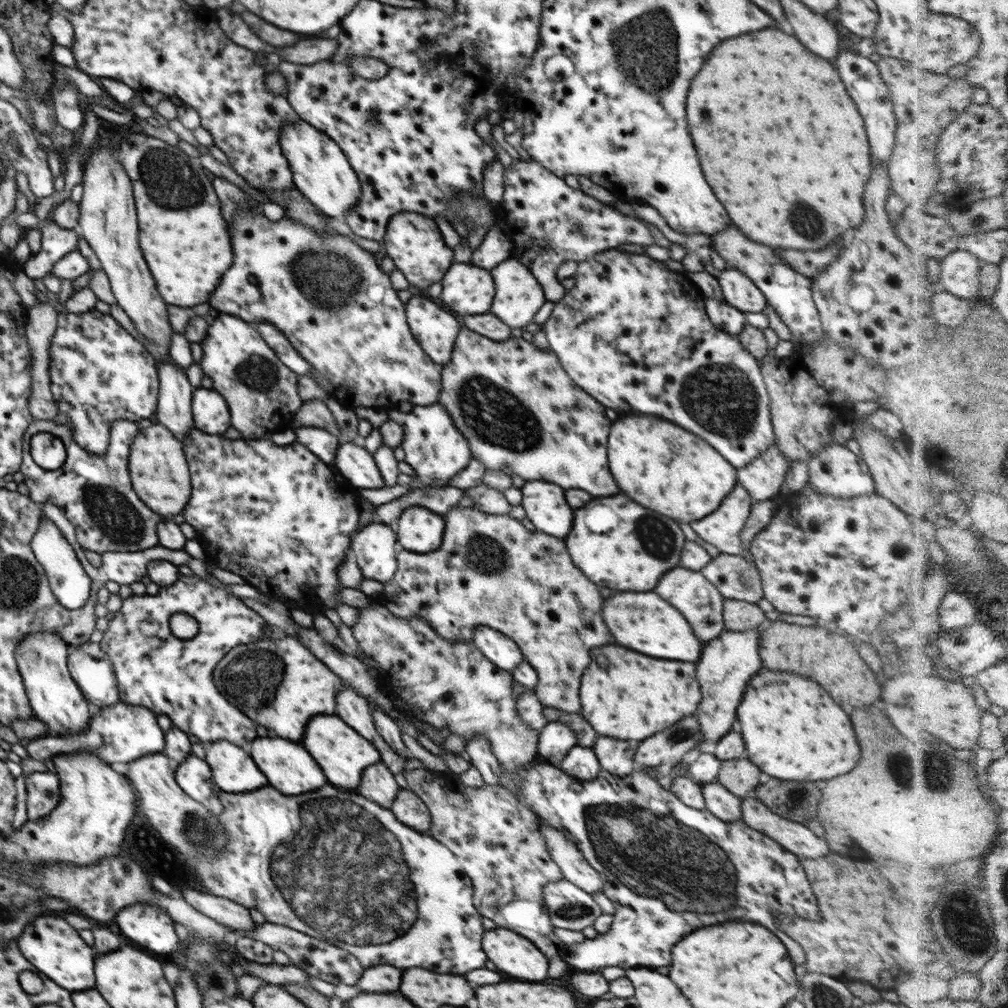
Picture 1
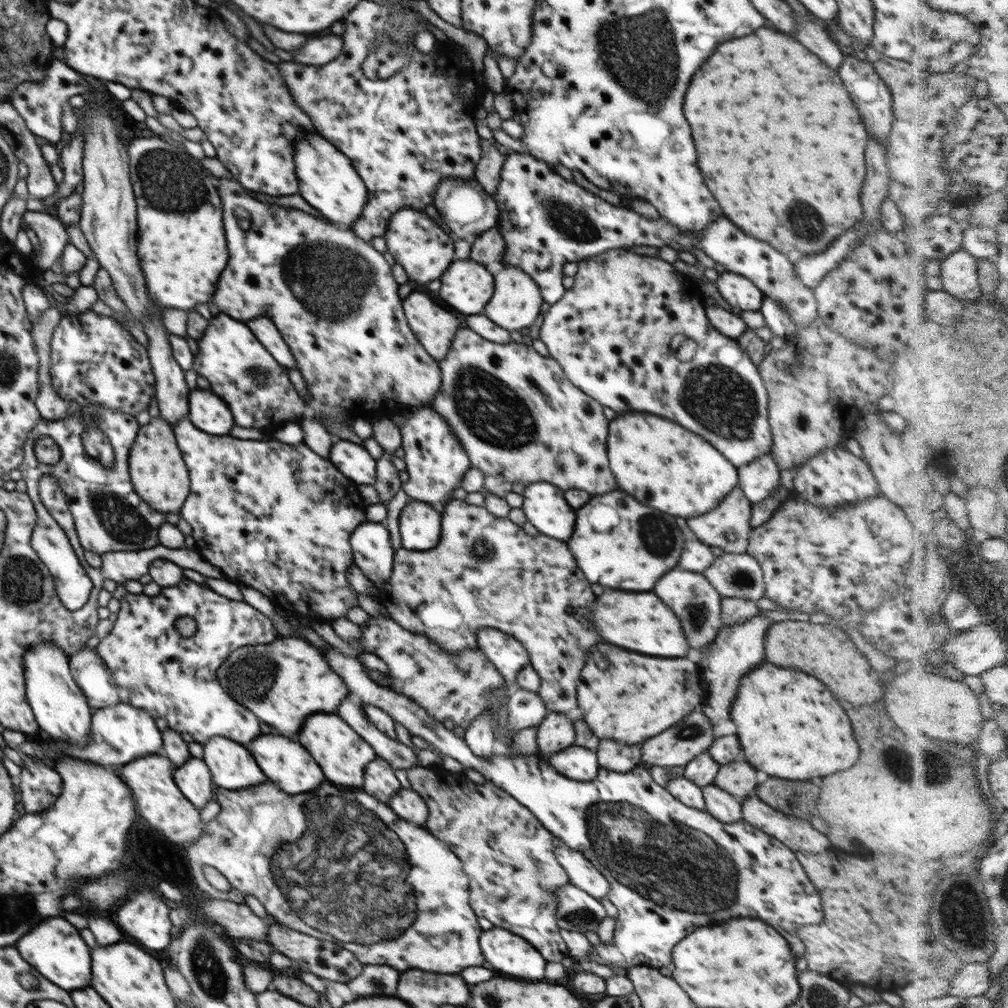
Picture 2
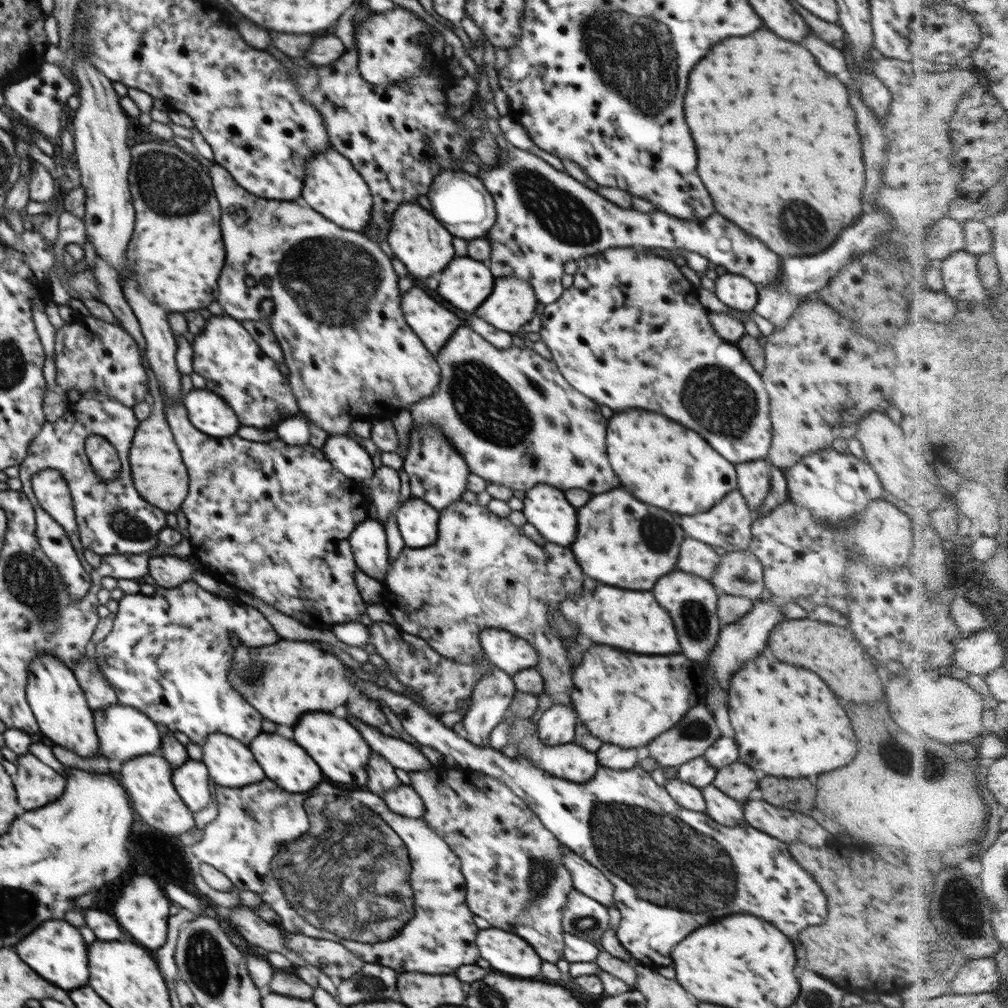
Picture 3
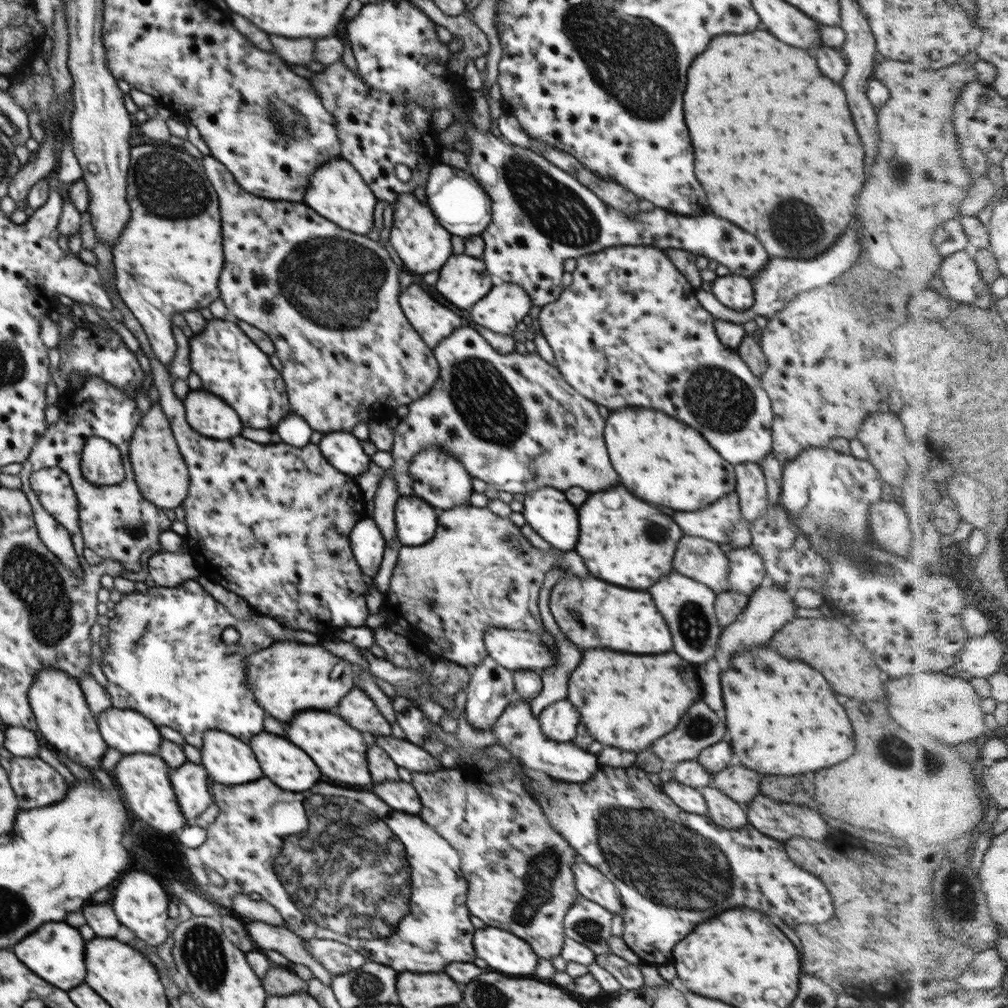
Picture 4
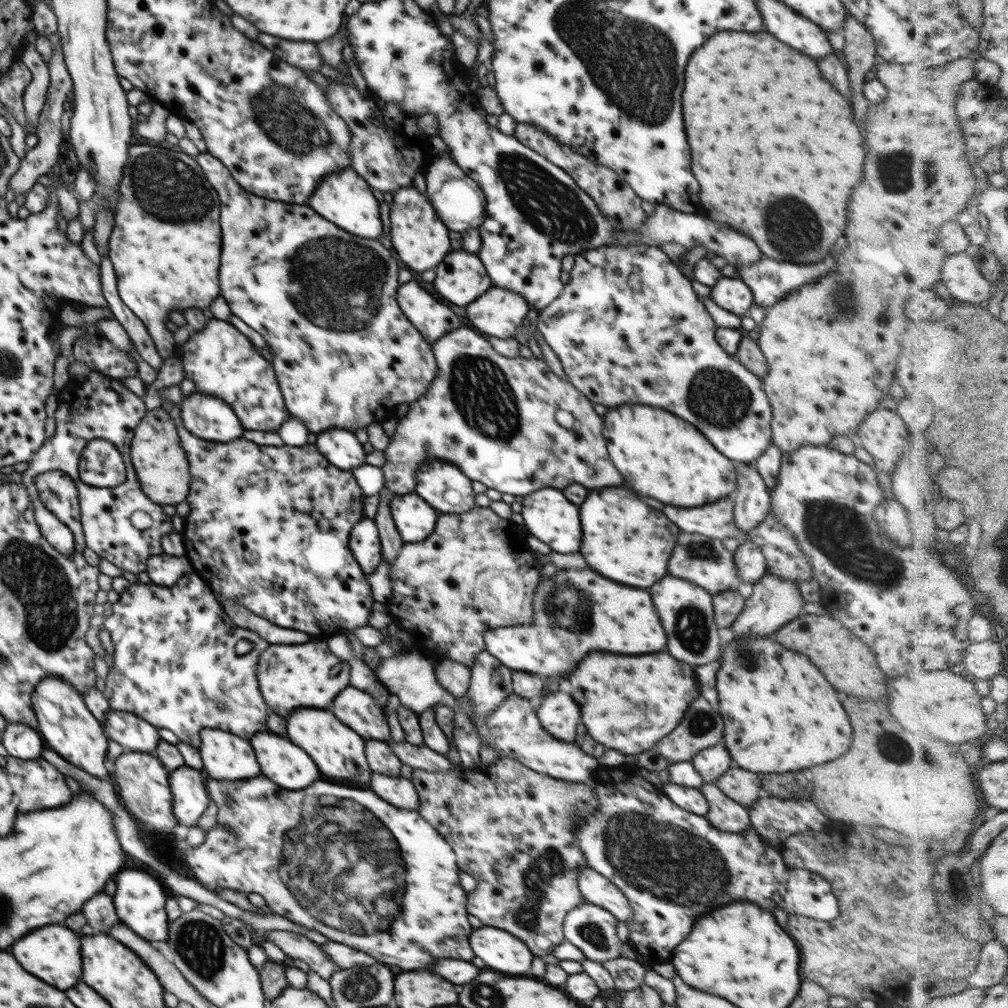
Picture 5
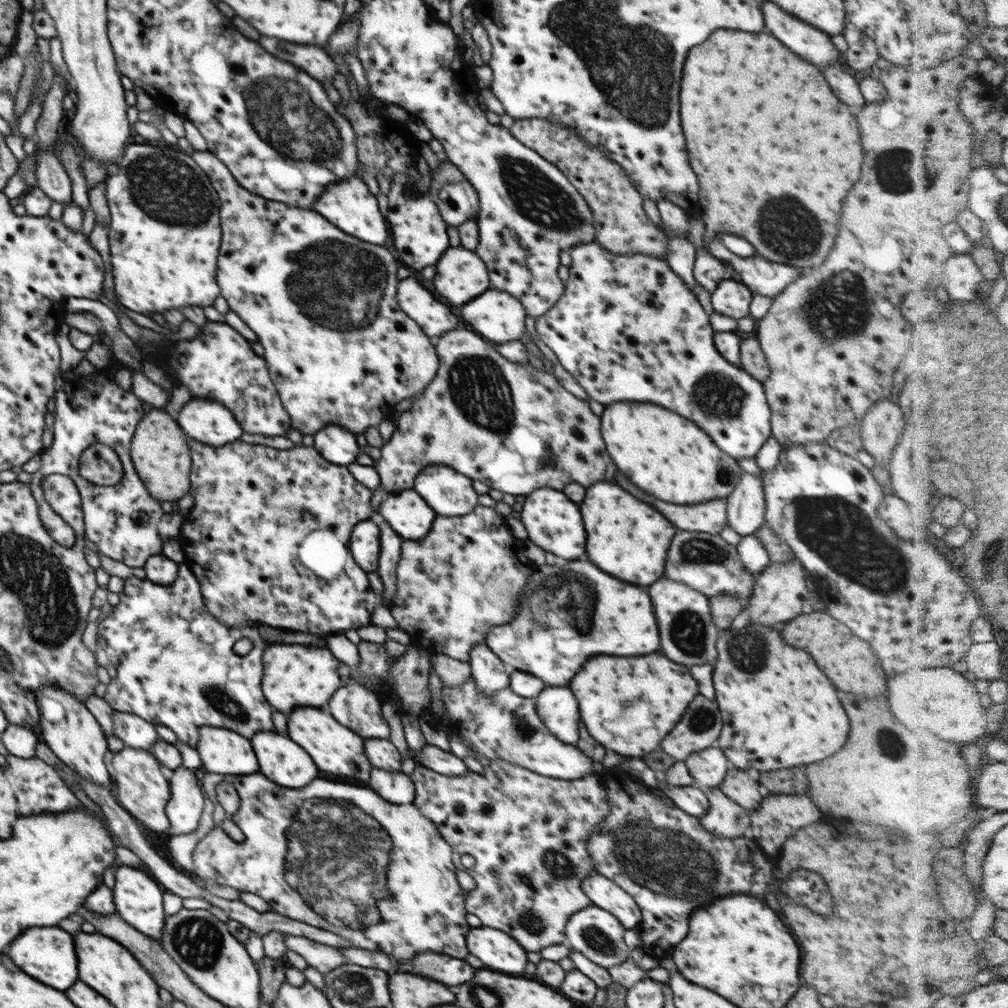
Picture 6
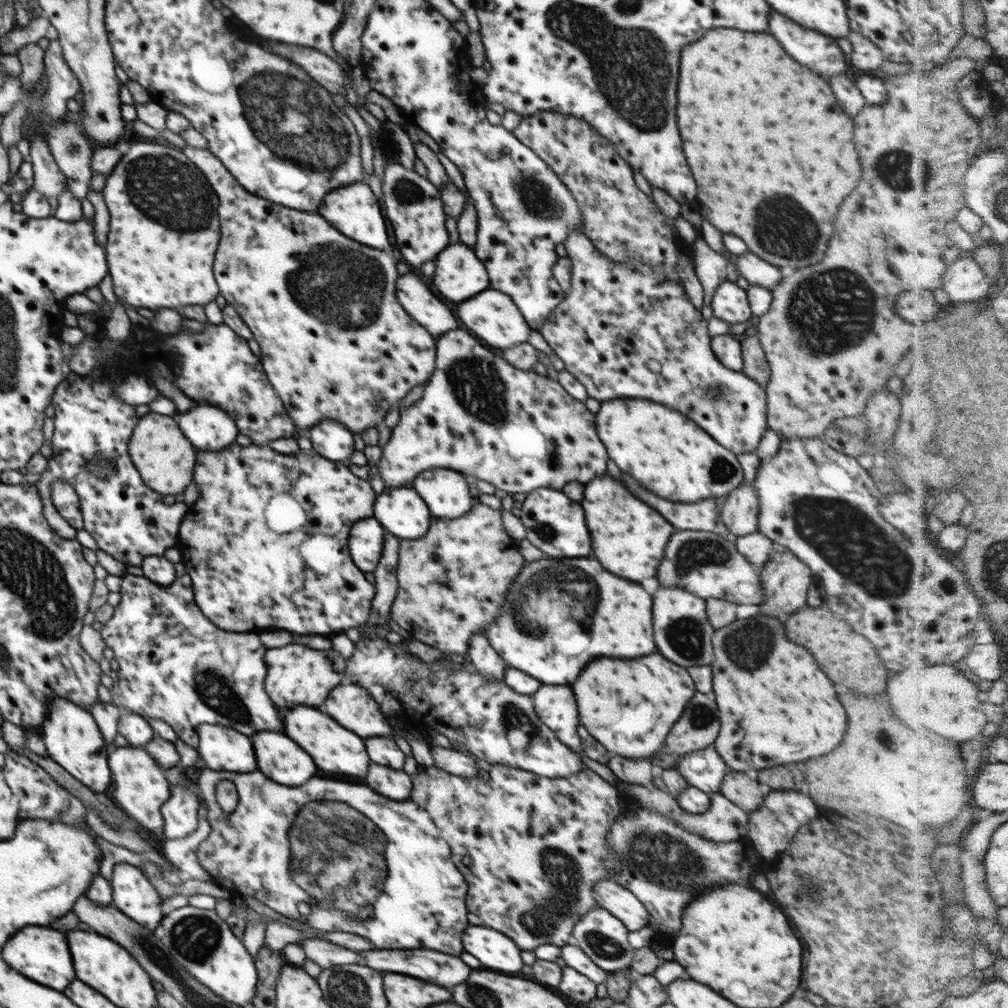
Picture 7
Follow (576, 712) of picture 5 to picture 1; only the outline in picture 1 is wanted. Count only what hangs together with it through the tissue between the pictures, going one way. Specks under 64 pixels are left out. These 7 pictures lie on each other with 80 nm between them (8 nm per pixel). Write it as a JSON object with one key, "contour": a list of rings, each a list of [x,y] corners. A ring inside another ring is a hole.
{"contour":[[[554,716],[539,731],[538,750],[541,762],[559,767],[561,760],[574,746],[577,738],[574,731],[561,719]]]}

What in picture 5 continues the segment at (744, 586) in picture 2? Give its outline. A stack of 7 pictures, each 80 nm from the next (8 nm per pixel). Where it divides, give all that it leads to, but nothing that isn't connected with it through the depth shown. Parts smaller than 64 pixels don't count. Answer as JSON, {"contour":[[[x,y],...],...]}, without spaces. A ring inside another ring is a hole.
{"contour":[[[749,539],[733,552],[733,559],[741,582],[754,584],[768,573],[764,553]]]}

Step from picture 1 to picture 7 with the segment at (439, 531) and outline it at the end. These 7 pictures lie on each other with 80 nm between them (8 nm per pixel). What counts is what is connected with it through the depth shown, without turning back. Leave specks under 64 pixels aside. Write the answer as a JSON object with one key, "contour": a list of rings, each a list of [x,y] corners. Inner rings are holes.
{"contour":[[[385,487],[377,495],[373,511],[385,532],[399,539],[418,540],[434,518],[413,488]]]}

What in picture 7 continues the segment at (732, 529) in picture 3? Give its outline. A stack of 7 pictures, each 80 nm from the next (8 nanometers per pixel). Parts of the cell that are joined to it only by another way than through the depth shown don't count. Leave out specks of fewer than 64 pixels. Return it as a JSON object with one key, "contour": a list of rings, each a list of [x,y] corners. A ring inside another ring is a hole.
{"contour":[[[623,472],[622,477],[636,498],[644,500],[648,506],[658,510],[672,526],[686,531],[704,532],[712,532],[716,528],[718,516],[721,515],[717,499],[702,500],[696,504],[674,504],[648,492],[634,478],[630,478],[629,474]]]}

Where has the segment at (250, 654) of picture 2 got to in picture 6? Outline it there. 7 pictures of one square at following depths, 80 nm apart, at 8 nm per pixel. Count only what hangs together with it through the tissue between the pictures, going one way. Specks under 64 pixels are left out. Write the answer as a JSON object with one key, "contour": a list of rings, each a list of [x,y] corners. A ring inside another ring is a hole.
{"contour":[[[276,644],[264,652],[264,678],[262,690],[266,700],[280,712],[292,712],[296,706],[320,708],[328,704],[332,694],[346,684],[351,670],[336,660],[326,646],[302,646],[302,644]]]}

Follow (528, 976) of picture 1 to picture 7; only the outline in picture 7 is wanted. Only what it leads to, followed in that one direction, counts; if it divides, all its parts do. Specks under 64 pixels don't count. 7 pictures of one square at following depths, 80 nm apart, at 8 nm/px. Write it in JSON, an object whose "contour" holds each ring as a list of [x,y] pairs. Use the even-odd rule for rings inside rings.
{"contour":[[[468,925],[462,936],[464,948],[466,952],[470,952],[472,956],[476,956],[484,966],[500,970],[500,972],[518,972],[524,964],[522,964],[522,956],[520,956],[520,948],[502,932],[498,932],[484,925]]]}

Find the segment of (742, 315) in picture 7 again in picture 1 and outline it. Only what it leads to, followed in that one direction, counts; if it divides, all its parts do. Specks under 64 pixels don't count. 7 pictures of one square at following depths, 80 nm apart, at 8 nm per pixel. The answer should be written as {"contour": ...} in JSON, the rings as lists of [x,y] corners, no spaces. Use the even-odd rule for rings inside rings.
{"contour":[[[726,268],[717,278],[723,299],[739,311],[763,312],[767,300],[762,291],[739,270]]]}

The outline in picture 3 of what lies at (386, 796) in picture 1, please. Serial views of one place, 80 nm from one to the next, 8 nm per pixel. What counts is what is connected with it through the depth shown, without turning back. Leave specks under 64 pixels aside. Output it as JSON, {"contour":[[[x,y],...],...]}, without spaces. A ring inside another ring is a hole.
{"contour":[[[373,752],[367,764],[368,782],[365,789],[382,797],[387,790],[400,786],[394,769],[381,754]]]}

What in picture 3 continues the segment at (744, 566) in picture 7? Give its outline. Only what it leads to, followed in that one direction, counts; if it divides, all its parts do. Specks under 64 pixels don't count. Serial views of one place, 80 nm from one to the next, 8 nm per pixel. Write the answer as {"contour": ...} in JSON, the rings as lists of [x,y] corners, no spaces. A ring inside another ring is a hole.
{"contour":[[[686,538],[680,548],[678,570],[687,572],[711,582],[711,576],[719,567],[721,557],[706,544],[695,538]]]}

